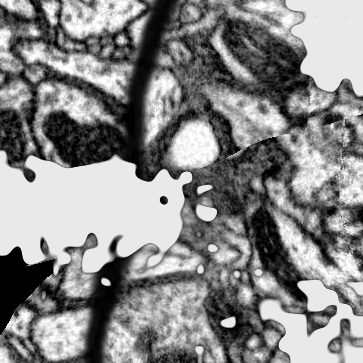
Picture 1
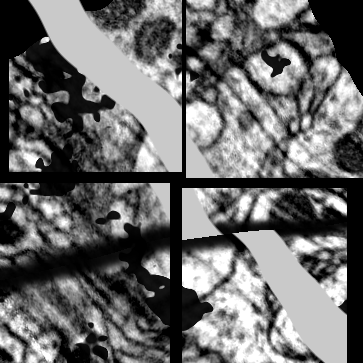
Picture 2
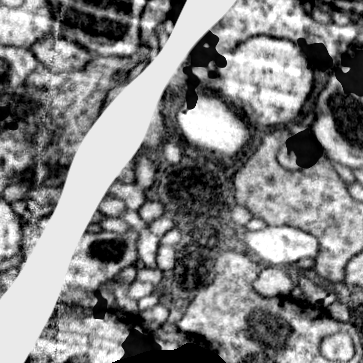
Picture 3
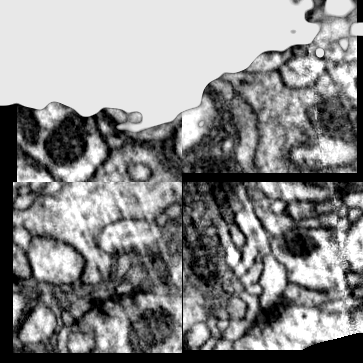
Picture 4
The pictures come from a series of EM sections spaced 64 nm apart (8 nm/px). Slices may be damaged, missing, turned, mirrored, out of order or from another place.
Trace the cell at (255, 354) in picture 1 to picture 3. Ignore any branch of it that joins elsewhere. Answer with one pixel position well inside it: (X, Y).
(152, 319)

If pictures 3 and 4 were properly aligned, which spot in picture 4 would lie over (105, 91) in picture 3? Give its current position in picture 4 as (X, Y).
(260, 106)

